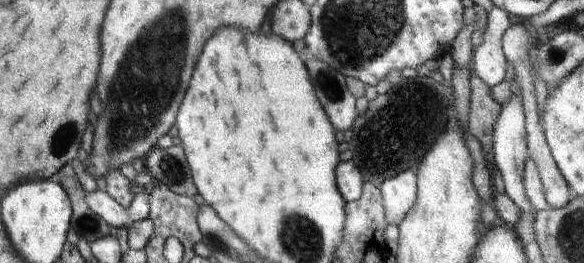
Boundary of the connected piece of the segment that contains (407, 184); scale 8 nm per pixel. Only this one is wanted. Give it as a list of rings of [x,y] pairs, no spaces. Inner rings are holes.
[[[405,170],[403,173],[383,181],[379,189],[383,190],[385,213],[388,214],[389,223],[399,225],[412,212],[417,202],[416,172]]]

